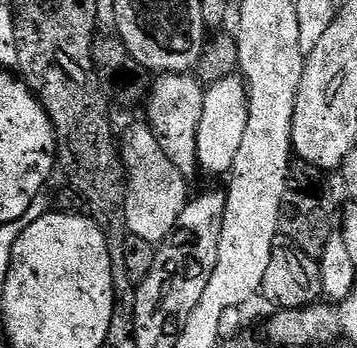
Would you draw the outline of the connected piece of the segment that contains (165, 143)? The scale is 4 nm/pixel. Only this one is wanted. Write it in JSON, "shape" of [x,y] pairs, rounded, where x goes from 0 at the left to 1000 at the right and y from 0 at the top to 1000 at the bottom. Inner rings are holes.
{"shape":[[[457,210],[429,224],[420,273],[406,293],[406,345],[420,374],[437,388],[437,411],[459,422],[459,445],[482,457],[482,468],[513,503],[546,494],[555,471],[549,434],[549,376],[560,353],[560,330],[571,330],[571,244],[532,210]]]}

